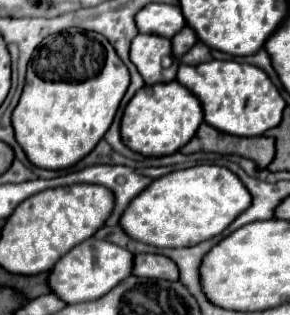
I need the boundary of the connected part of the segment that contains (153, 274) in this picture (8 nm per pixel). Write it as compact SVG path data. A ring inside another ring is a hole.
M138 254L138 256L134 256L132 274L142 276L142 278L178 280L176 264L170 258L160 256L160 254Z

